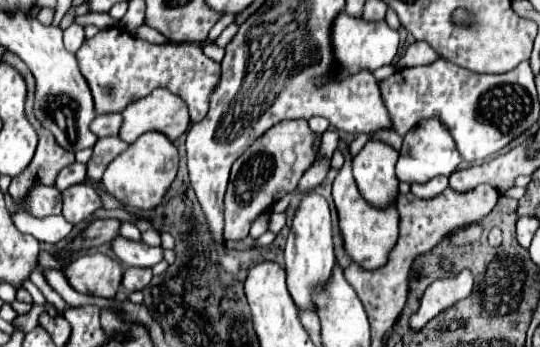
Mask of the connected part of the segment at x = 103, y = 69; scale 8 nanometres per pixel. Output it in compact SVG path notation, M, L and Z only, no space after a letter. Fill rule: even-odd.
M122 28L100 30L94 38L84 40L76 56L92 90L96 114L122 112L130 102L148 96L154 88L166 88L188 104L190 120L200 122L208 112L208 98L220 80L220 64L206 58L198 44L150 44Z

